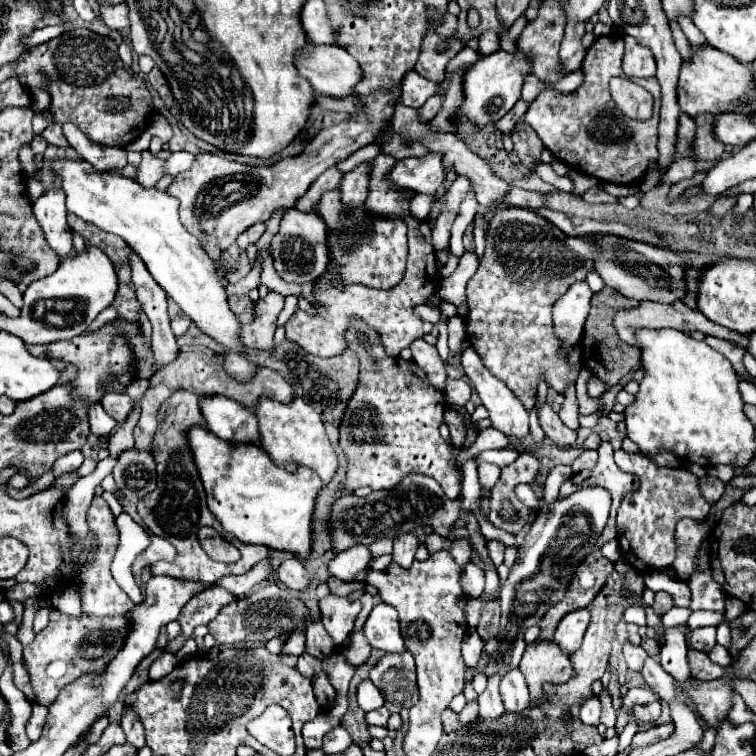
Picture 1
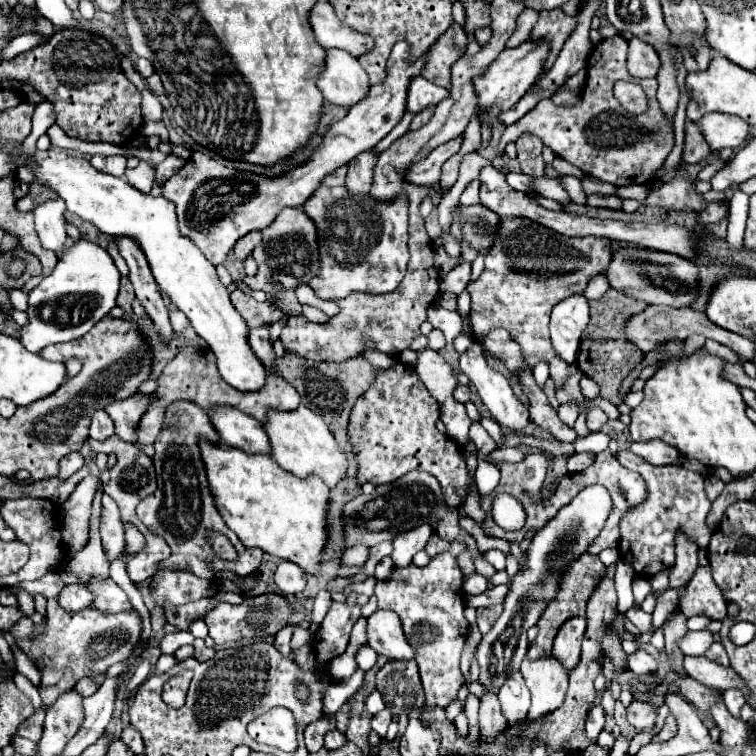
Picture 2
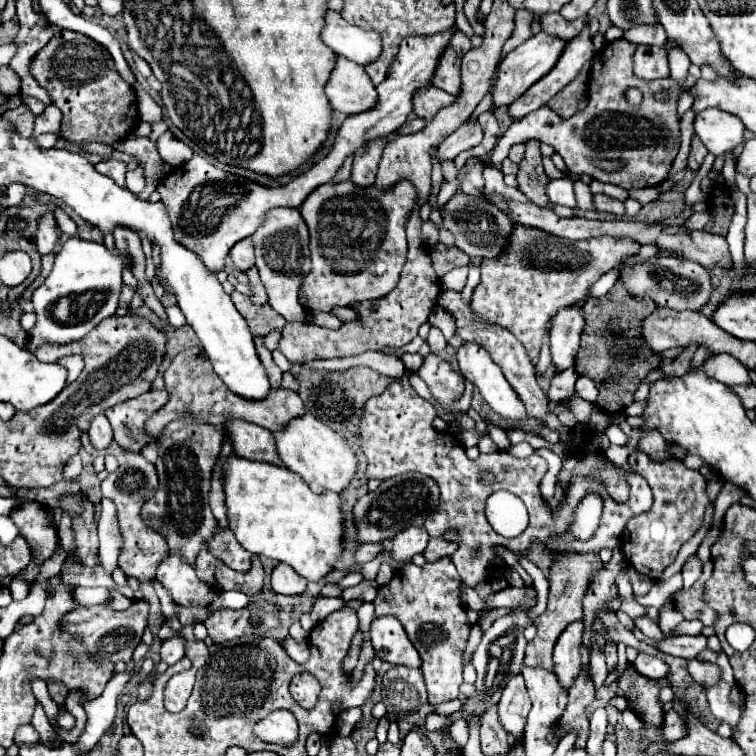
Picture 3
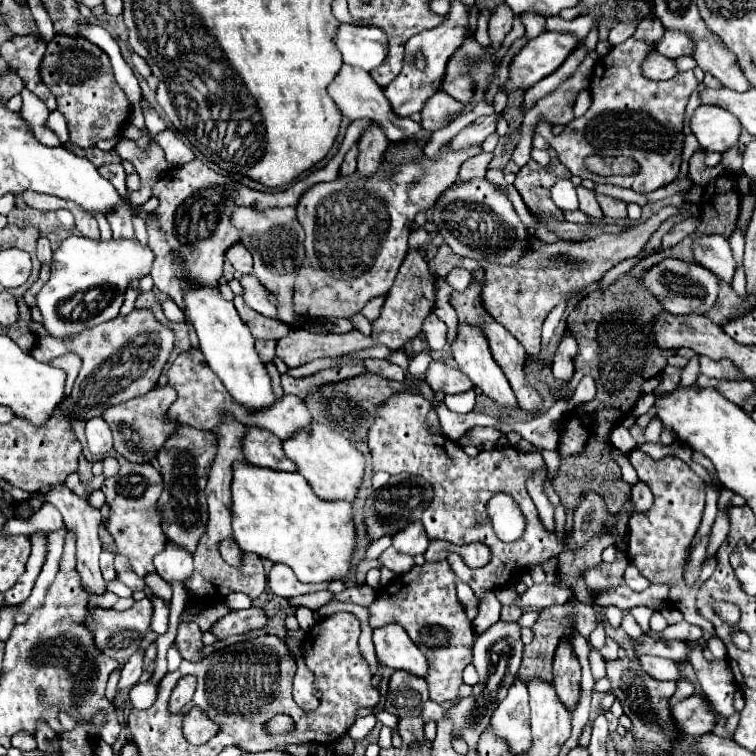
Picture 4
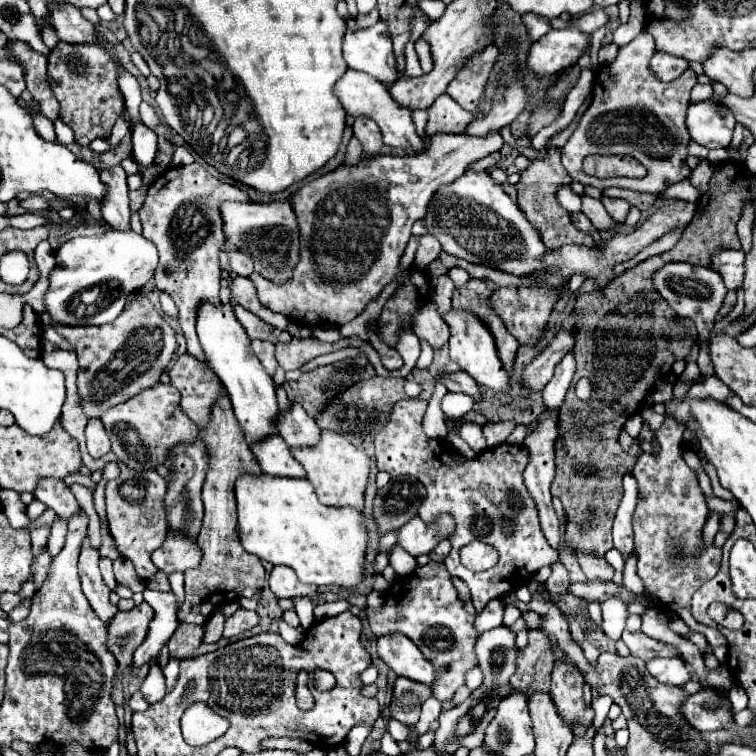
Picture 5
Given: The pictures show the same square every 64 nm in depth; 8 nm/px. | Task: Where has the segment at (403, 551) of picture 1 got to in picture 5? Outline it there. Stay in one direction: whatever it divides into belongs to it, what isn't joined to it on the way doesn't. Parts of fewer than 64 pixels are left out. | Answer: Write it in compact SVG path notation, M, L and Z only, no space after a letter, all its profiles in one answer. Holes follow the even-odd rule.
M442 514L428 526L420 516L414 516L404 528L400 528L398 544L412 556L430 554L438 546L438 542L446 540L448 534L454 532L454 528L456 522L452 514Z

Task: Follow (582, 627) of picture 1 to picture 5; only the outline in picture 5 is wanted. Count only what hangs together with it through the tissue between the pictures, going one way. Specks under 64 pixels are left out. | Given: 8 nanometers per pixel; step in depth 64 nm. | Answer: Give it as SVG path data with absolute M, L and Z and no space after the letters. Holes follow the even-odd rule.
M556 664L552 672L550 696L552 702L568 726L582 724L584 728L592 726L594 710L584 702L582 692L584 680L580 678L580 670L568 664Z

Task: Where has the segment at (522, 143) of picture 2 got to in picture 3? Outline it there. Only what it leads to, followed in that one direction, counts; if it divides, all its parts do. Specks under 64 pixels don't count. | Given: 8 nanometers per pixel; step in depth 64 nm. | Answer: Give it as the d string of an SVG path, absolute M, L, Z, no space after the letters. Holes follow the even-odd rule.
M538 140L526 142L526 156L520 162L516 180L518 180L518 190L524 192L530 202L534 202L540 208L552 208L546 196L546 184L550 182L550 178L542 168L542 154Z

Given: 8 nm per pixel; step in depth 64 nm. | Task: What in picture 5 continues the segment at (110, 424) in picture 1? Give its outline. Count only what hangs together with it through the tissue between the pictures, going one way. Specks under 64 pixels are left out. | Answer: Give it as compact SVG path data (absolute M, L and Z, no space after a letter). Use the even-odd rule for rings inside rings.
M92 418L86 426L86 440L88 440L88 452L92 458L102 458L110 452L110 438L104 434L104 426L98 418Z

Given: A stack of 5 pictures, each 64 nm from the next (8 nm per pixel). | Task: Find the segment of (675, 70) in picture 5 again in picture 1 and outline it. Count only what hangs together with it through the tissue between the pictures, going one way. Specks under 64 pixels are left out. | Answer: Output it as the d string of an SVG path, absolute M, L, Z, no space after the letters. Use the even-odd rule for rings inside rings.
M624 36L626 52L624 52L624 74L628 78L650 78L656 74L654 54L640 46L632 36Z

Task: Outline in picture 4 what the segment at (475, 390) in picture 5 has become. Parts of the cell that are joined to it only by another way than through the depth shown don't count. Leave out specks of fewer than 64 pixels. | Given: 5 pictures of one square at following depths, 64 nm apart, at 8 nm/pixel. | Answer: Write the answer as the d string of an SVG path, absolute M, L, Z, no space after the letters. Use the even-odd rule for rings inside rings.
M430 362L428 384L432 390L442 390L444 394L460 394L474 390L474 384L458 368L450 368L444 362Z

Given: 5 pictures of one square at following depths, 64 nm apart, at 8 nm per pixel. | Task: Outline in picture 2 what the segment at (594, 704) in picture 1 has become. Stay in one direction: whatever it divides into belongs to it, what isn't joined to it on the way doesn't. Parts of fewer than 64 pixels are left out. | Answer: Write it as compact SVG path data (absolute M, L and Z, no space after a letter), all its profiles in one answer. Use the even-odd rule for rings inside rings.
M592 706L590 714L588 714L588 720L586 720L586 734L588 734L592 744L598 742L598 736L604 730L604 722L606 722L606 716L604 716L602 706Z

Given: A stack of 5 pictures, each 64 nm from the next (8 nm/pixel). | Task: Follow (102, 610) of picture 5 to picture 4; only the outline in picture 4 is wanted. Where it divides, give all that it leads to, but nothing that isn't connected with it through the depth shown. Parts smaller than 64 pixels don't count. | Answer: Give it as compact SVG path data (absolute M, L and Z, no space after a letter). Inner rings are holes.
M56 484L56 486L50 486L46 492L44 492L44 502L50 502L52 506L56 506L60 510L60 514L64 516L64 526L68 530L72 530L76 534L76 546L78 546L78 564L76 564L76 570L78 574L82 576L82 588L88 592L88 594L104 594L106 592L106 582L100 574L100 568L98 568L98 556L102 552L102 544L98 540L98 524L100 524L100 510L92 508L86 500L82 500L80 496L76 496L72 490L66 488L66 484Z

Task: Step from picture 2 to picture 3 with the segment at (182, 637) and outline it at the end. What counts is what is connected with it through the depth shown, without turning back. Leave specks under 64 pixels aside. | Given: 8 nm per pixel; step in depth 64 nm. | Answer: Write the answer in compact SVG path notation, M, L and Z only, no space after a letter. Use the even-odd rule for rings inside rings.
M168 638L160 646L160 656L168 666L174 666L178 660L184 658L184 640Z

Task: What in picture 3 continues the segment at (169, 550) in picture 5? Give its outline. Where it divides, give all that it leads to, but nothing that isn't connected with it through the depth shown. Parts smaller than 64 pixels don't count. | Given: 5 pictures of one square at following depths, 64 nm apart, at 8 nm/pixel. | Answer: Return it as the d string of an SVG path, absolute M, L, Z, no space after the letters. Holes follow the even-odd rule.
M170 552L168 556L170 558L158 564L158 582L182 606L210 606L214 600L214 592L206 592L206 586L200 586L200 582L196 582L194 568L176 552Z

